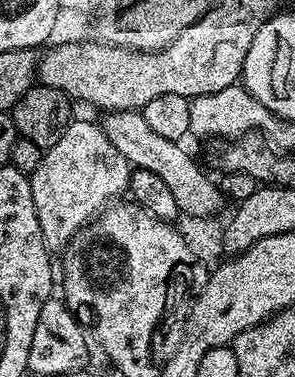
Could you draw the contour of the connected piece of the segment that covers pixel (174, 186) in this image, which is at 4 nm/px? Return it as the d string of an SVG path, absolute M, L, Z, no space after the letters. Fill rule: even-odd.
M137 109L106 113L103 118L100 124L104 135L108 135L108 139L112 142L112 147L116 147L116 151L120 151L120 155L124 155L124 159L134 169L154 172L167 185L168 191L172 191L183 214L206 218L218 215L222 203L224 204L224 196L219 186L206 178L205 171L194 162L194 157L185 149L185 144L156 135L156 131L148 127L144 115Z

